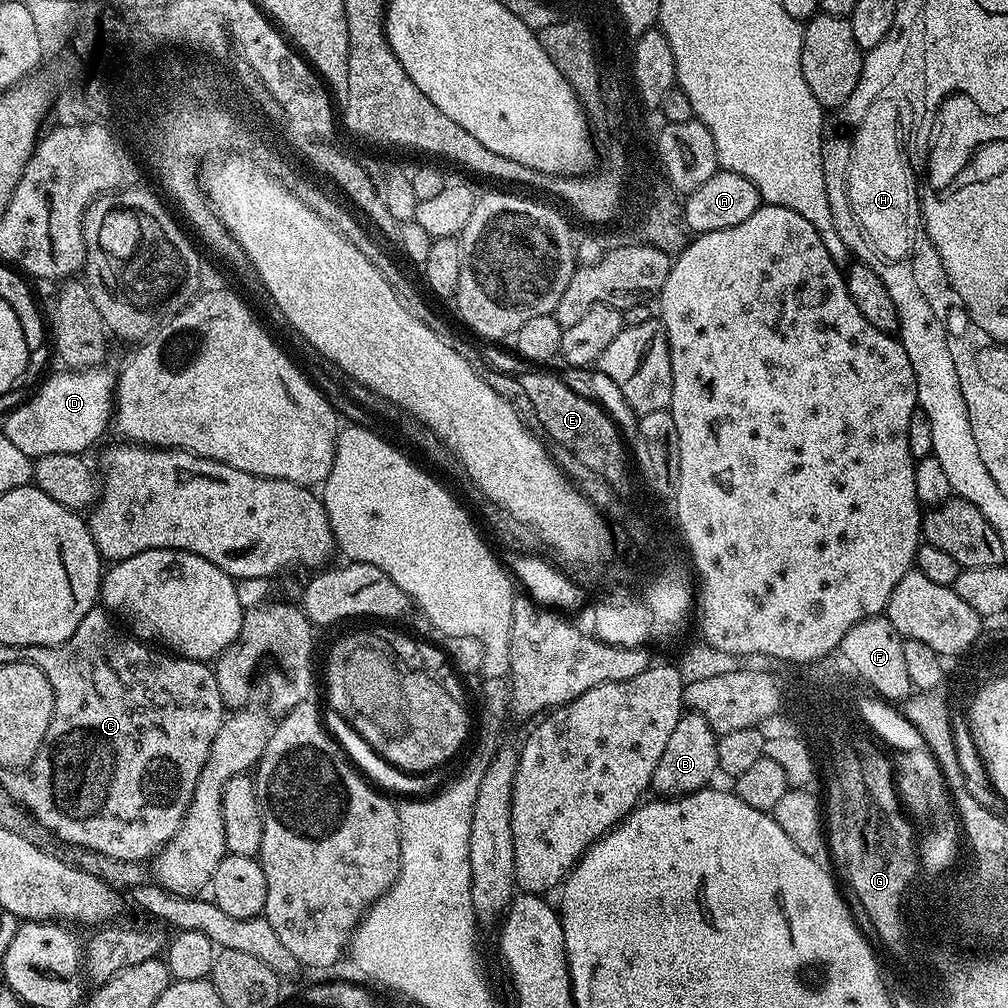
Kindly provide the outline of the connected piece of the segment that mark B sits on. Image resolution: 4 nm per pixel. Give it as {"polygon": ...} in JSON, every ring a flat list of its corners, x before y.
{"polygon":[[691,710,685,711,678,726,674,726,674,734,670,734,670,742,666,742,666,750,662,750,662,758,658,758,651,791,664,798,675,798,709,787,713,783,712,775,718,772,717,739,717,732,712,729,710,722,706,722,706,718]]}

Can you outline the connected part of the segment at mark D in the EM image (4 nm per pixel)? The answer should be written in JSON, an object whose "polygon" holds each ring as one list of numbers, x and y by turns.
{"polygon":[[107,367,86,368,83,370,59,370,25,404,20,404,2,424,2,431,22,454,33,458,46,454,74,454,79,456,87,453,87,448,103,434,114,420,114,393,116,376,107,372]]}

